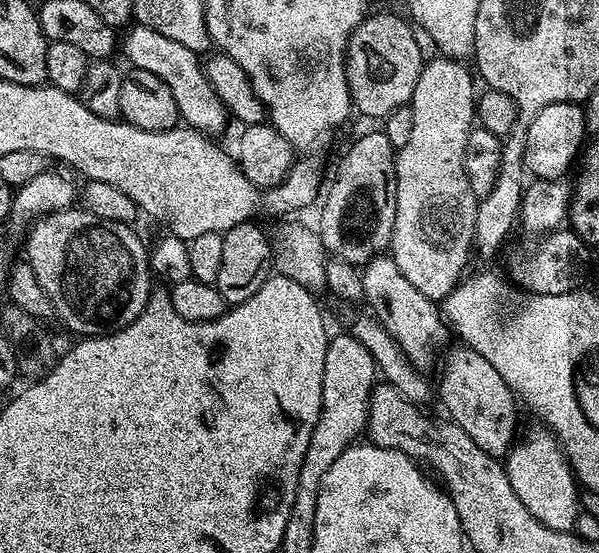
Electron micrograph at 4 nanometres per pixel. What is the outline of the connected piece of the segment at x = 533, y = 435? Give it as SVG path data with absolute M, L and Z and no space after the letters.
M544 426L533 428L523 436L514 443L503 460L511 490L519 494L519 502L523 502L533 517L543 522L543 526L556 532L573 532L579 515L579 481L565 456L565 449Z

